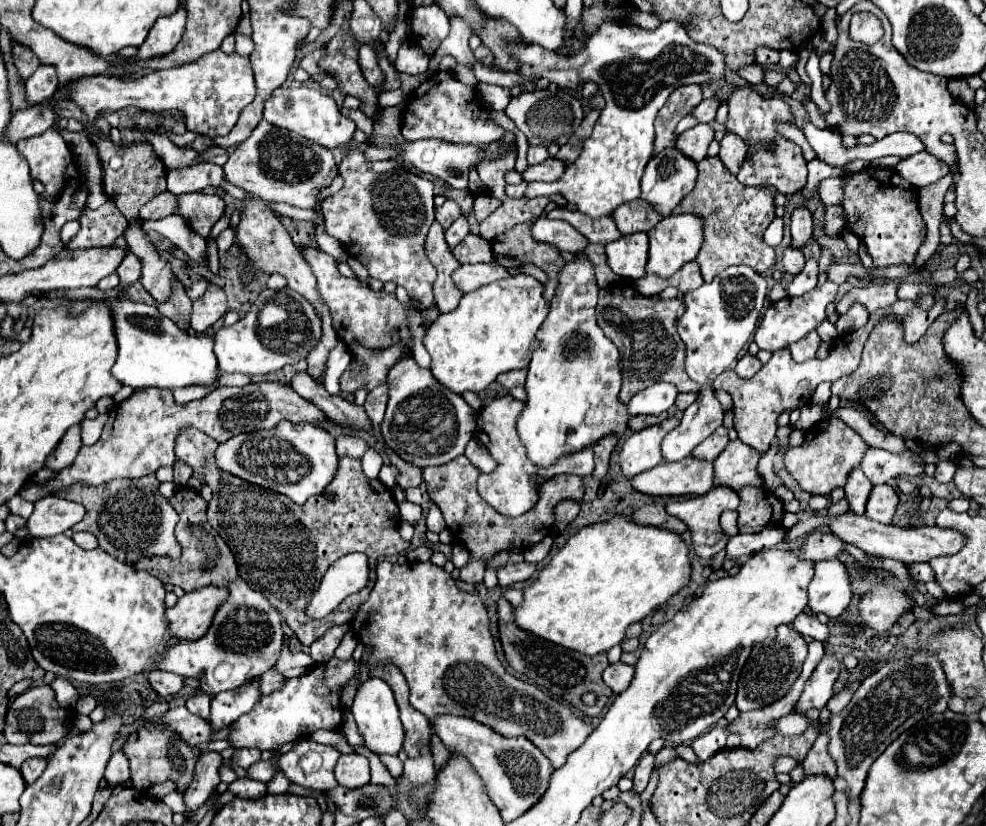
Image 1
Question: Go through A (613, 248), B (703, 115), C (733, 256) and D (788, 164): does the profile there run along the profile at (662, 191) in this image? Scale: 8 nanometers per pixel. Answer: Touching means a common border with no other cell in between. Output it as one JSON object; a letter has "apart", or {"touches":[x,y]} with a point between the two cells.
{"A":"apart","B":"apart","C":{"touches":[690,191]},"D":"apart"}

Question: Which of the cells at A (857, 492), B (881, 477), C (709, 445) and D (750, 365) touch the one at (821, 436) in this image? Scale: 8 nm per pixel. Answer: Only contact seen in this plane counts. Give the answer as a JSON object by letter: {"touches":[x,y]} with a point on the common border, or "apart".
{"A":{"touches":[849,475]},"B":{"touches":[863,456]},"C":"apart","D":"apart"}

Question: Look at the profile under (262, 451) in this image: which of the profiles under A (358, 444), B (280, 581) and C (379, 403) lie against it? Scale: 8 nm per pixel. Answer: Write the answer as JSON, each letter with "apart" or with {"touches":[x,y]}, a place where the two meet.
{"A":{"touches":[335,449]},"B":{"touches":[272,489]},"C":"apart"}

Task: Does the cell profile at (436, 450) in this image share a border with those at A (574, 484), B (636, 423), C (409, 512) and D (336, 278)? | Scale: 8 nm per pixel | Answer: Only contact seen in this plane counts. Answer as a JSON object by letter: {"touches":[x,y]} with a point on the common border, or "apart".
{"A":{"touches":[444,463]},"B":"apart","C":"apart","D":{"touches":[394,362]}}

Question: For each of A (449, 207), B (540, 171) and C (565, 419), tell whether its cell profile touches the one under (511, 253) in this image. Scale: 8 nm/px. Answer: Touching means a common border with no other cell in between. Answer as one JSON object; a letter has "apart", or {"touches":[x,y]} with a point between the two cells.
{"A":"apart","B":"apart","C":{"touches":[557,282]}}

